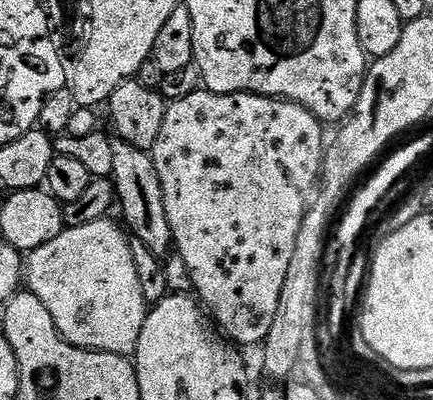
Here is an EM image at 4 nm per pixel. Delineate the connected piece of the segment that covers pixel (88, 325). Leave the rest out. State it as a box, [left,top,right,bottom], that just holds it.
[24,218,148,358]

